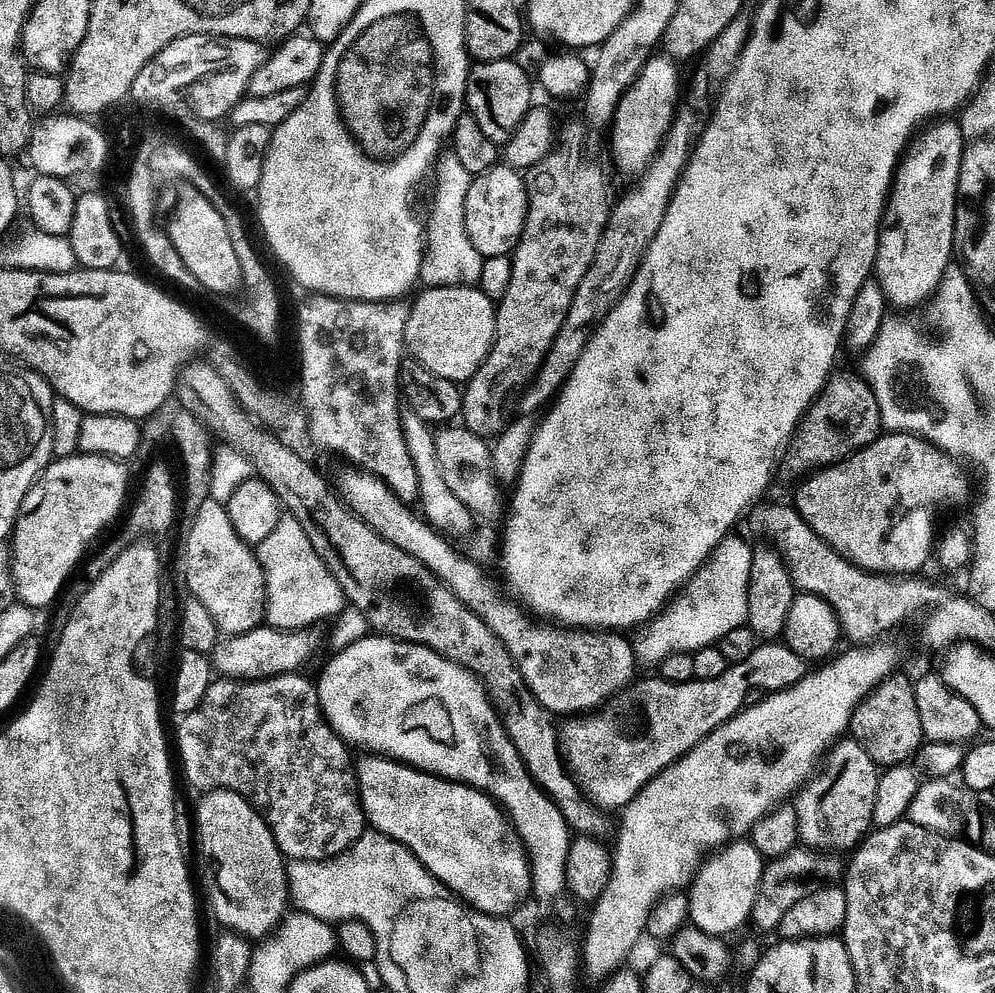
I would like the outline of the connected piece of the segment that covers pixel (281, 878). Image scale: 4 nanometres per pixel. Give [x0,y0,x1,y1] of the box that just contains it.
[196,790,290,942]

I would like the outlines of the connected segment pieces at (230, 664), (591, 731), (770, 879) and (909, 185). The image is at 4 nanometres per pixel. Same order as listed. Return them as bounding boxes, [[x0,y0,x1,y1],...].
[[212,626,316,679],[562,642,810,810],[750,846,846,933],[874,118,966,308]]

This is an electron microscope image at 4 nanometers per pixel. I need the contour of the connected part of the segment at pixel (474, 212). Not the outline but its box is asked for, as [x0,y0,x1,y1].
[466,166,528,257]

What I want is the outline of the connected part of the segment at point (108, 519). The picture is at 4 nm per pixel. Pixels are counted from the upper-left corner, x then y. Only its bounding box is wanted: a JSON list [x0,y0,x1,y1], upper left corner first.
[10,454,129,610]

